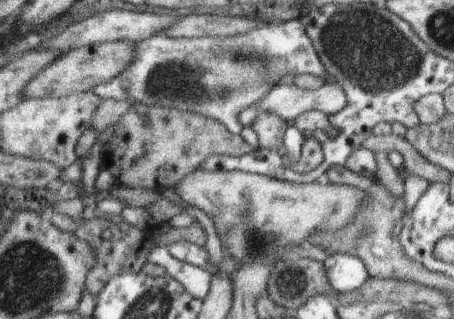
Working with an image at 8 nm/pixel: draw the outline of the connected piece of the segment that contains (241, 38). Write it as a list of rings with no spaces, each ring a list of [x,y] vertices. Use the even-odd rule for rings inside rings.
[[[291,19],[289,21],[272,21],[266,25],[260,26],[256,30],[249,31],[247,33],[240,33],[229,38],[222,37],[202,37],[195,39],[192,37],[167,37],[164,34],[150,37],[149,39],[140,41],[138,43],[134,42],[137,46],[135,49],[135,59],[130,66],[127,66],[116,78],[113,78],[110,82],[101,84],[95,89],[90,91],[94,92],[103,99],[114,99],[114,100],[127,100],[131,104],[140,104],[144,107],[164,107],[169,109],[180,109],[181,111],[198,113],[202,116],[211,118],[212,120],[217,120],[221,122],[231,133],[239,135],[244,128],[243,124],[239,121],[239,114],[246,110],[249,106],[258,104],[261,100],[276,86],[285,81],[297,82],[301,76],[314,76],[323,80],[323,84],[336,84],[333,76],[327,71],[325,64],[320,60],[316,49],[313,47],[313,42],[311,38],[306,34],[304,25],[300,22],[300,19]]]

